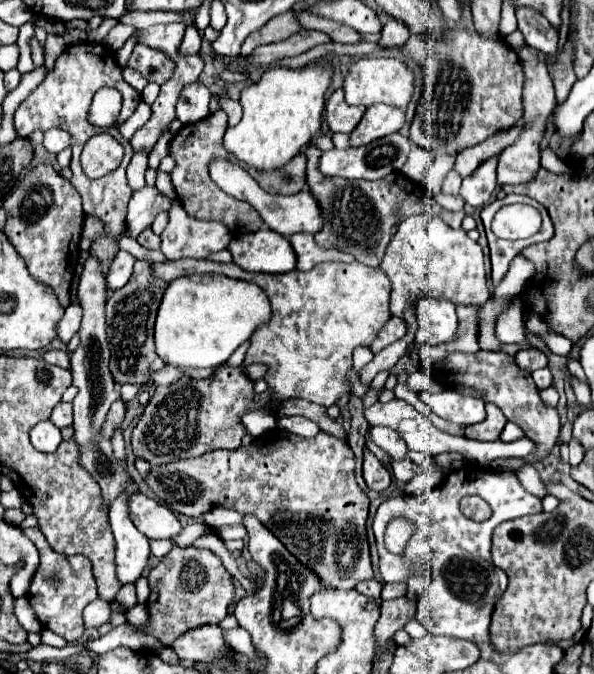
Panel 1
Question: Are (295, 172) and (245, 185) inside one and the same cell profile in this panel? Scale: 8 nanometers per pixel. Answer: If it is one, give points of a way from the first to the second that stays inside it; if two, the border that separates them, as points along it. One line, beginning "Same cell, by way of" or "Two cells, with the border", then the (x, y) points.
Two cells, with the border (244, 167), (257, 181), (257, 184), (269, 194), (291, 195), (307, 188)

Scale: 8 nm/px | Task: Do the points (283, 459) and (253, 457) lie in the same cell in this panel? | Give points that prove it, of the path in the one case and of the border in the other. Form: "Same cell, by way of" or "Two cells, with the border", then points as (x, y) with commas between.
Same cell, by way of (268, 458)

